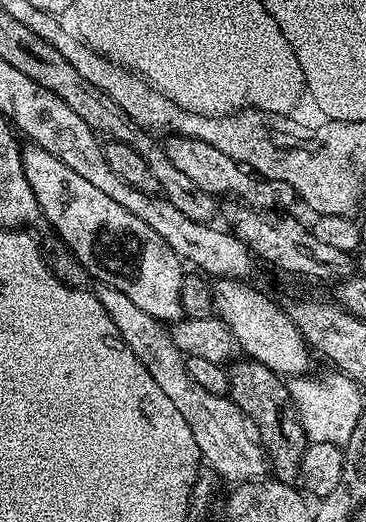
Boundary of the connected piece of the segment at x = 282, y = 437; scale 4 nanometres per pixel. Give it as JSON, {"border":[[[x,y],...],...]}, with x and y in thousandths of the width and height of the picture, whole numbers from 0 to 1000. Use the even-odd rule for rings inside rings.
{"border":[[[678,686],[653,690],[623,699],[626,747],[620,759],[705,818],[705,835],[732,874],[732,895],[743,910],[781,923],[809,921],[811,908],[817,912],[825,902],[822,879],[839,856],[839,841],[792,766],[781,730],[705,690]]]}

